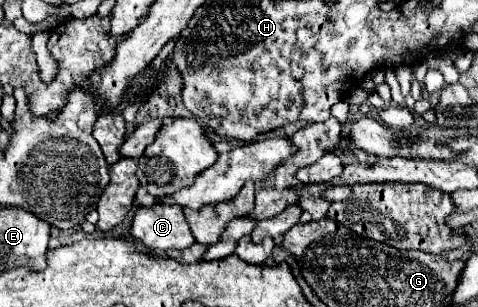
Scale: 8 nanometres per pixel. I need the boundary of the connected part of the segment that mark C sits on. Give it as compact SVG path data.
M175 204L139 208L133 216L131 236L139 238L153 252L165 252L171 248L183 250L195 242L191 228L183 216L183 208Z

